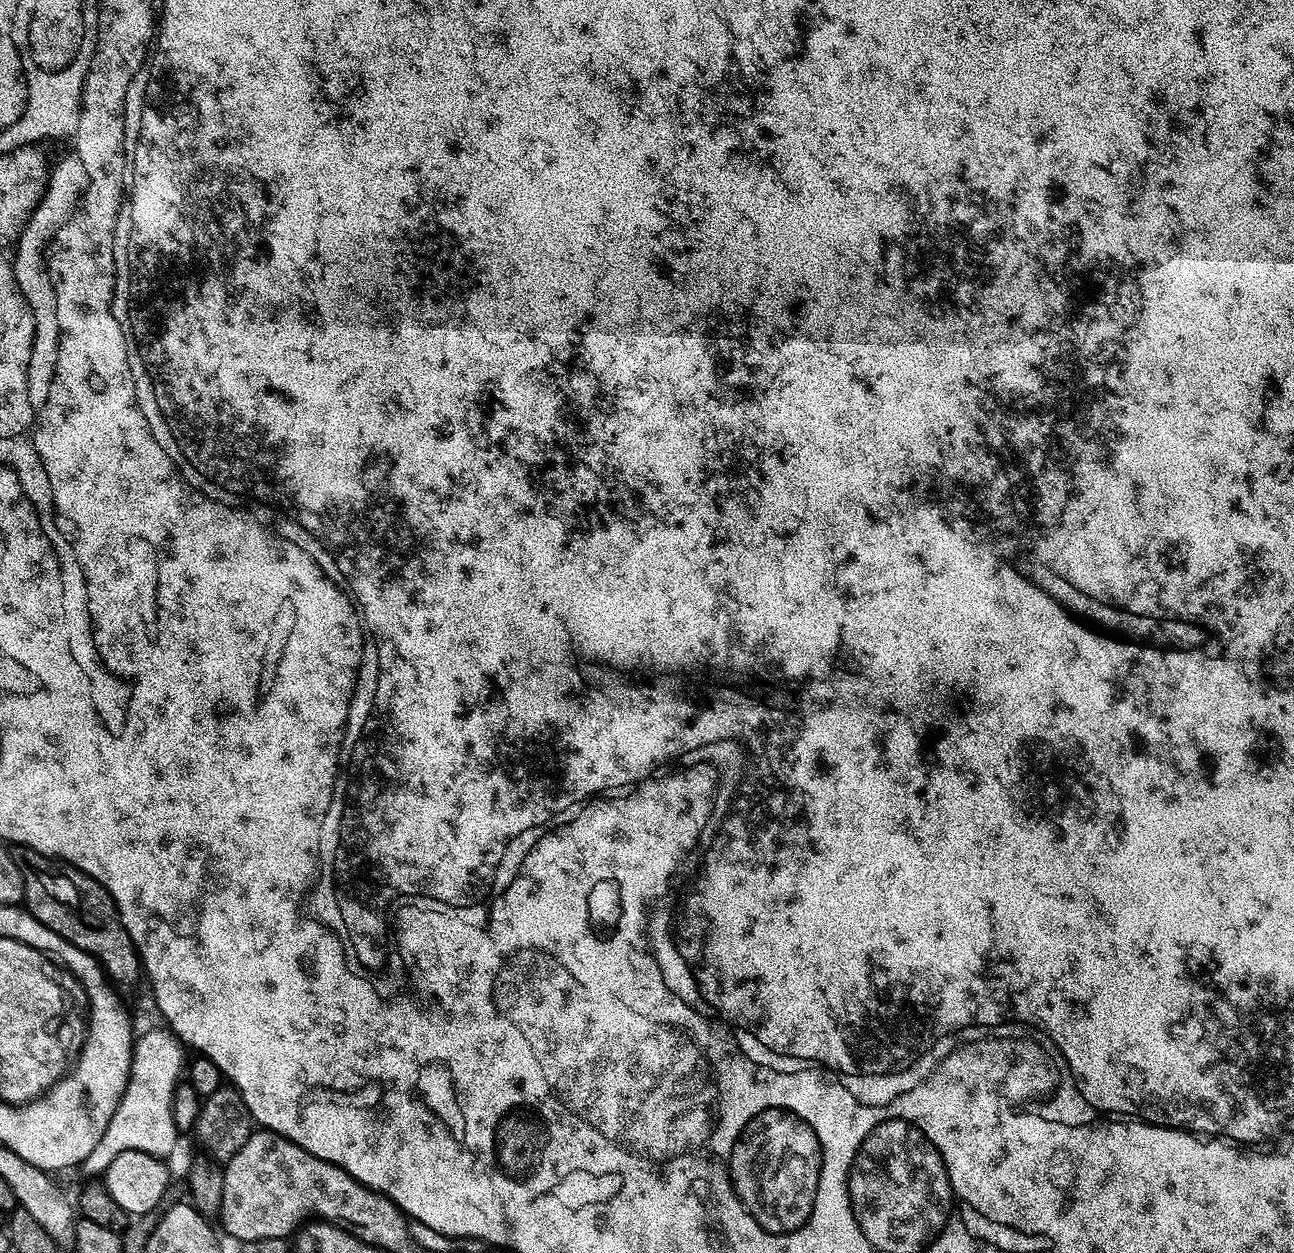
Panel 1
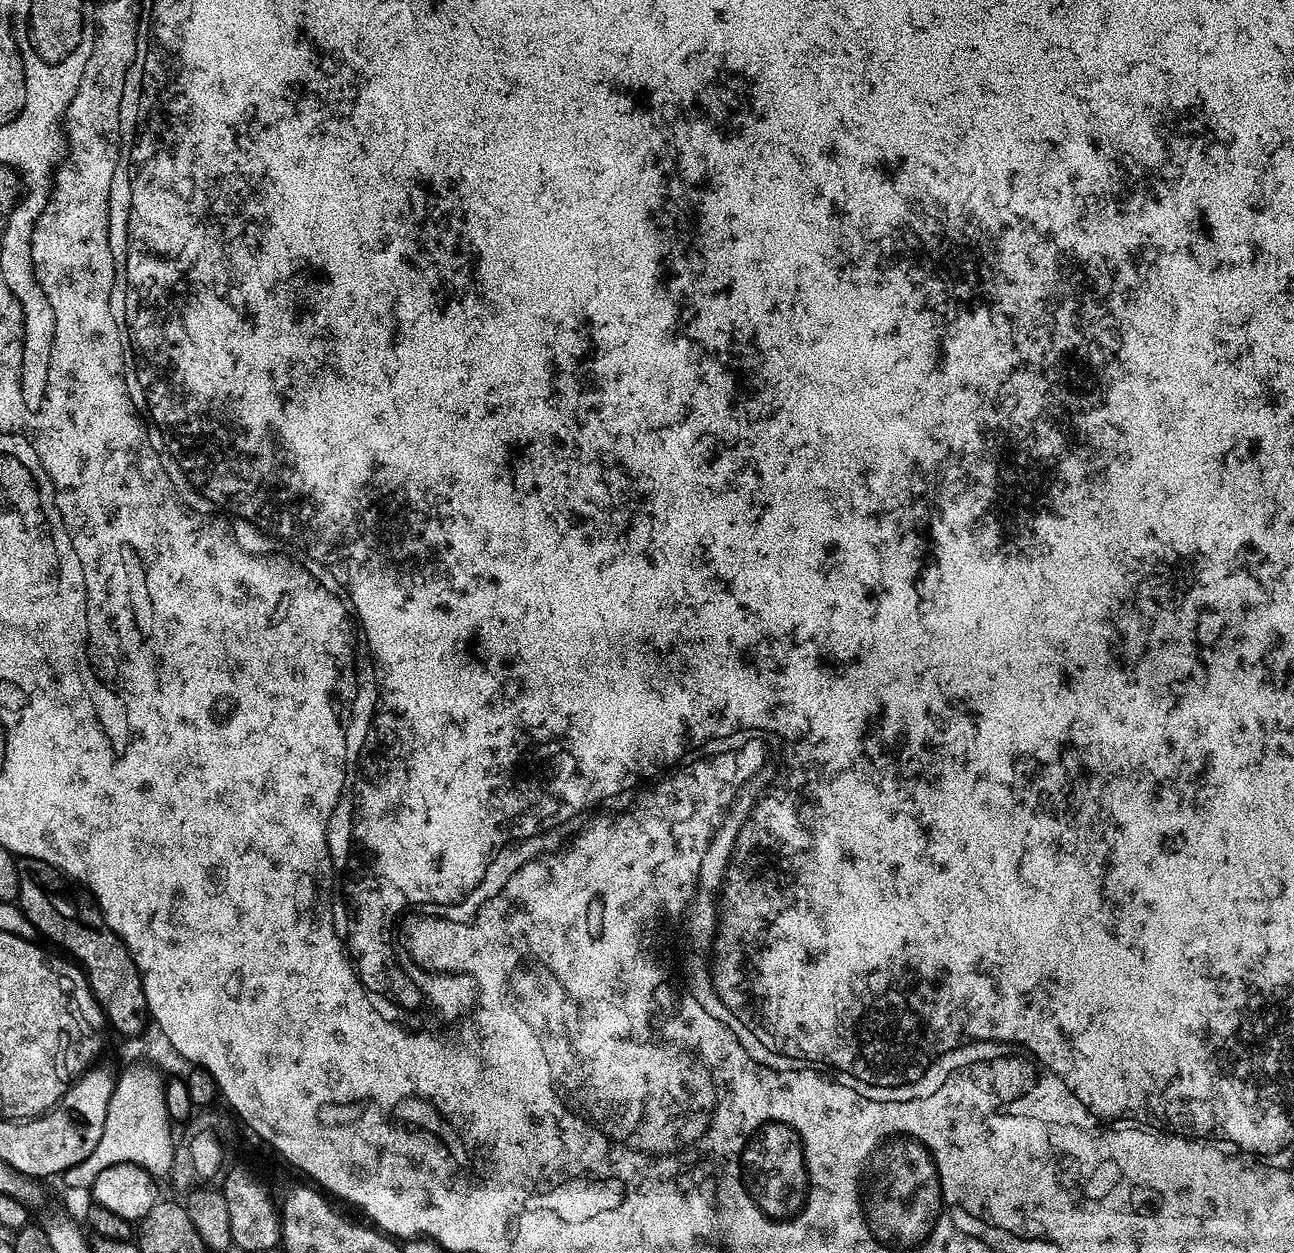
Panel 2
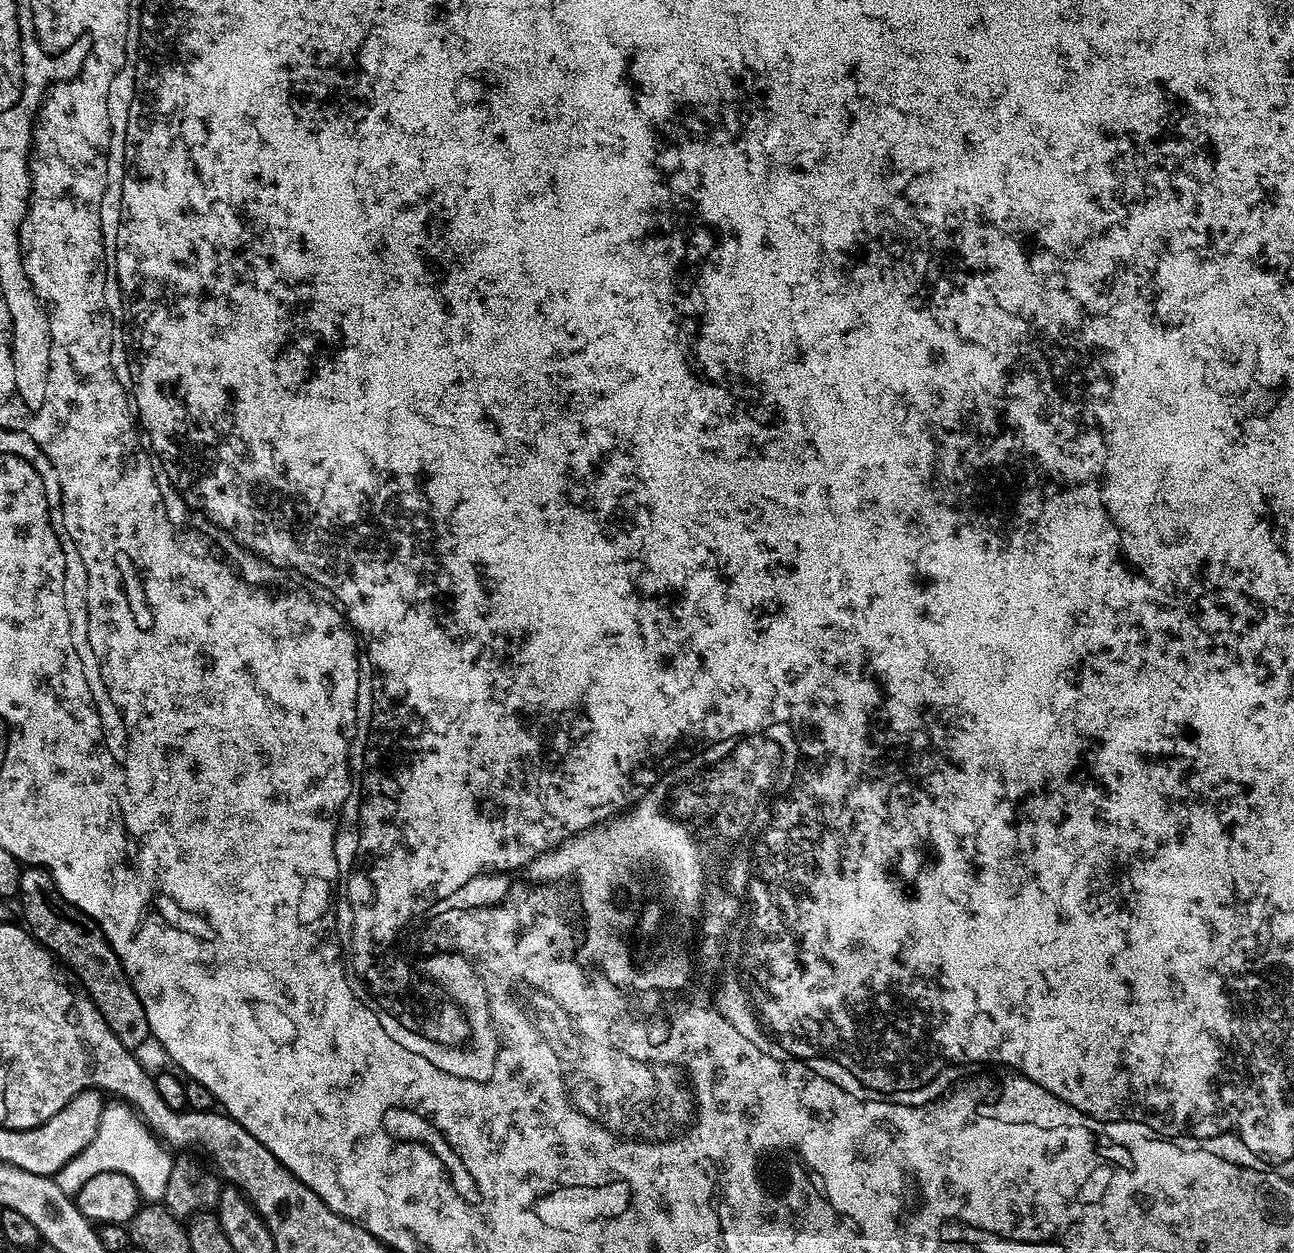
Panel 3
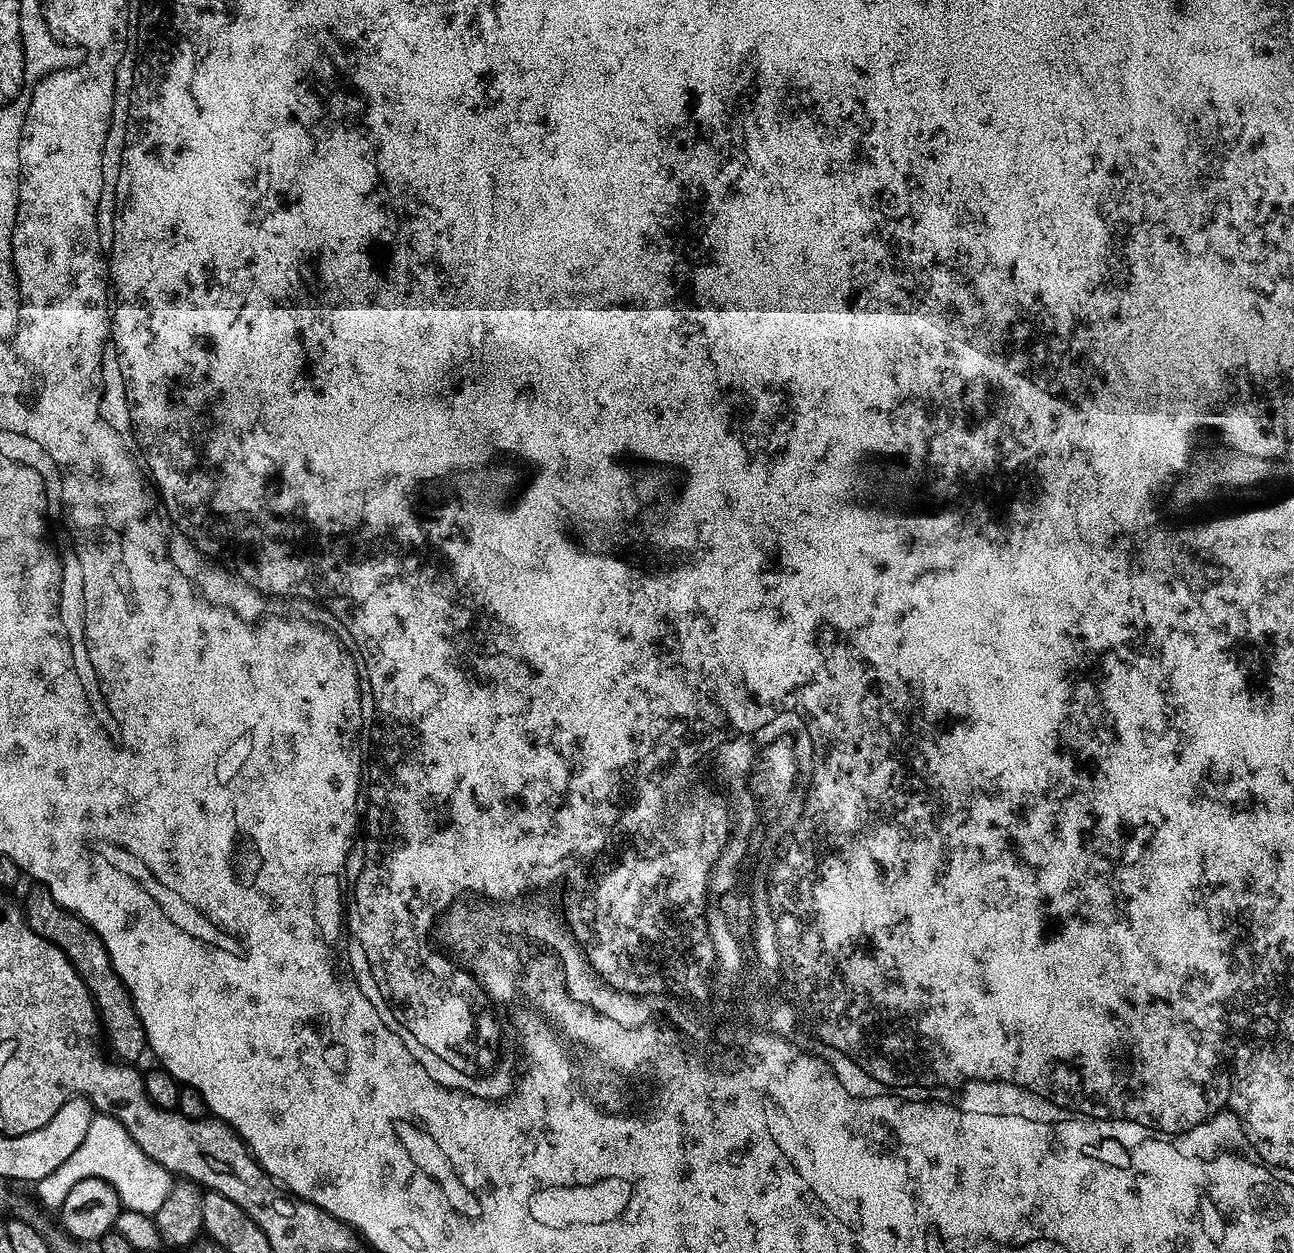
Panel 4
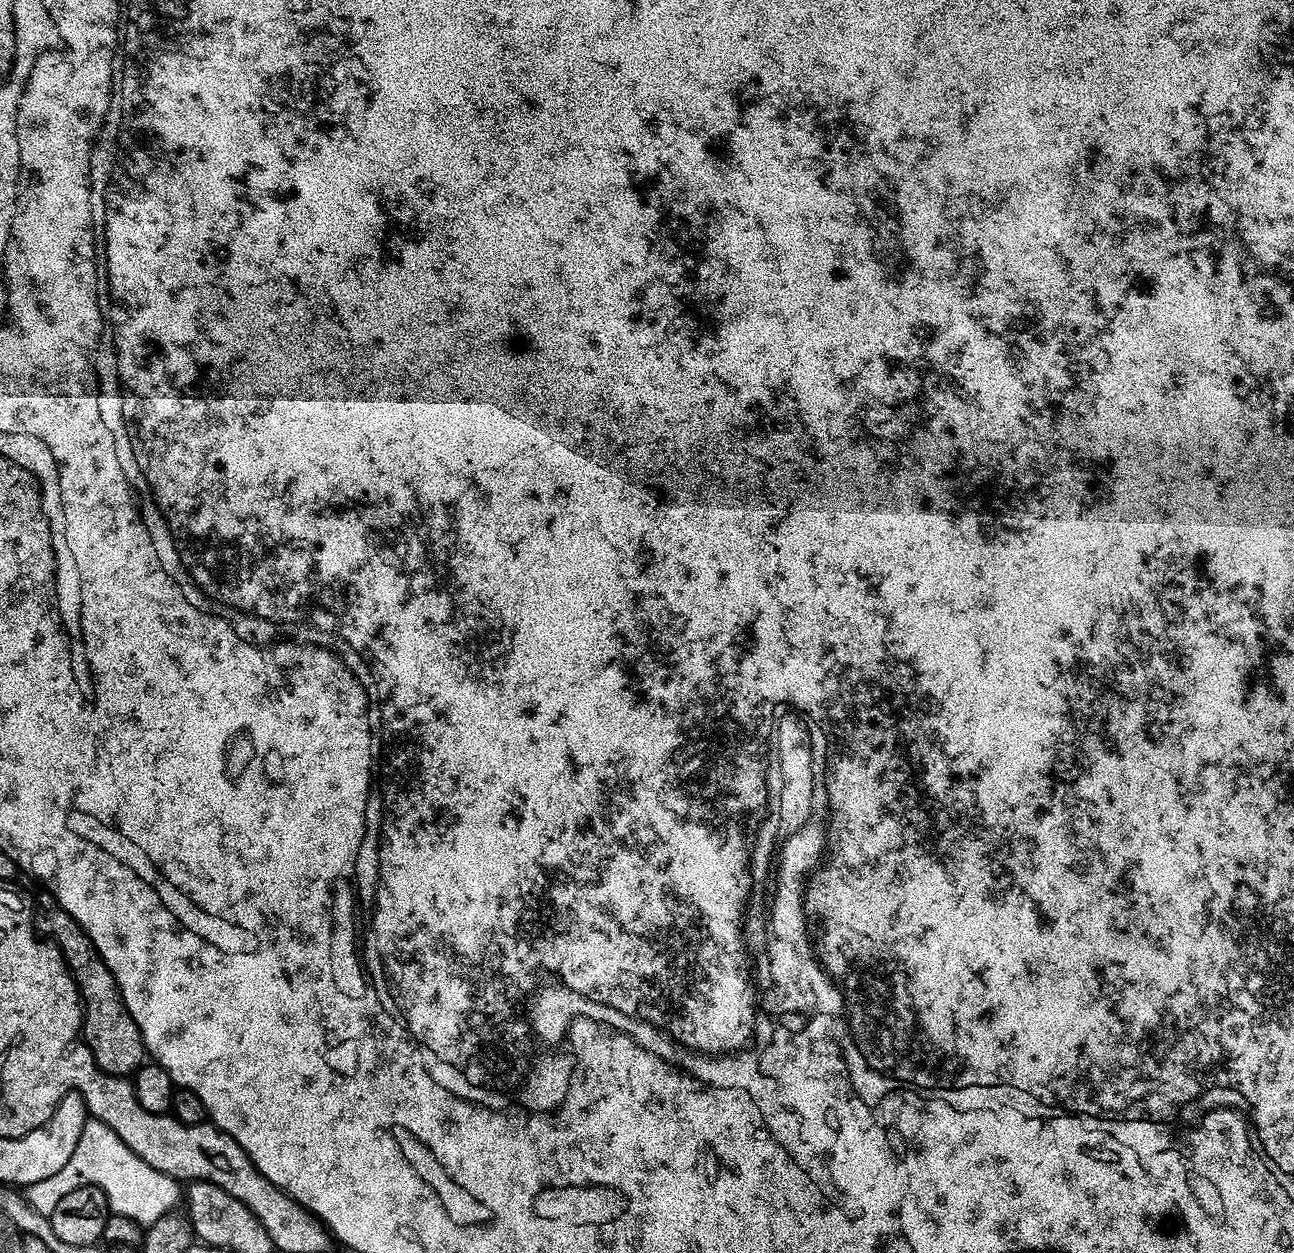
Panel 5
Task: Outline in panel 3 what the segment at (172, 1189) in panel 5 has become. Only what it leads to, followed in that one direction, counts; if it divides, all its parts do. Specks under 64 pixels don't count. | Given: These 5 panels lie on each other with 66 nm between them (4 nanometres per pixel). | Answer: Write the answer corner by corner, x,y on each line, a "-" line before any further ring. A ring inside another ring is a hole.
124,1102
105,1103
102,1118
98,1118
98,1134
90,1138
90,1142
66,1166
62,1166
54,1179
68,1196
75,1197
78,1190
94,1174
117,1172
126,1174
130,1182
134,1182
140,1191
141,1201
160,1202
166,1194
166,1186
173,1183
172,1156
173,1153
154,1135
151,1128
140,1119
135,1108

